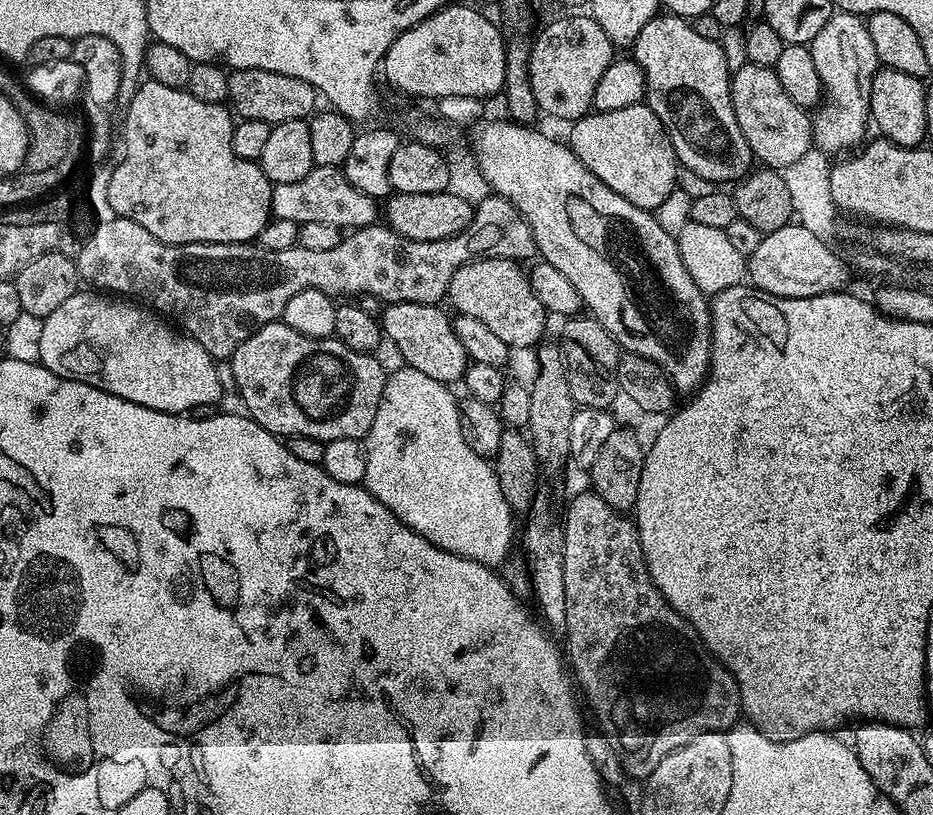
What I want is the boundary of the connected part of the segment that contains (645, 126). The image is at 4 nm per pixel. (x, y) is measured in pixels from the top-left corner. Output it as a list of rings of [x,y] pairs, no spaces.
[[[641,102],[626,106],[622,110],[595,110],[571,125],[572,133],[566,137],[572,153],[614,194],[622,194],[626,202],[639,208],[655,210],[666,200],[666,196],[677,187],[676,151],[668,132],[662,126],[658,114]]]

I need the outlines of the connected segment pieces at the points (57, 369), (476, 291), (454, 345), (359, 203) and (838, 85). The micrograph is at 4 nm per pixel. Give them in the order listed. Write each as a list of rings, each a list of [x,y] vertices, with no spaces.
[[[77,290],[70,298],[66,298],[66,302],[62,302],[62,306],[58,306],[58,310],[54,310],[54,314],[43,317],[43,321],[40,363],[62,378],[86,382],[90,386],[94,386],[98,390],[106,390],[118,398],[126,398],[130,402],[138,402],[150,410],[174,412],[177,414],[191,413],[193,411],[191,408],[204,408],[207,404],[212,404],[216,399],[225,395],[223,386],[218,380],[218,373],[215,369],[217,361],[214,357],[211,356],[210,353],[193,338],[193,336],[189,336],[188,333],[183,330],[177,330],[167,319],[161,318],[155,311],[149,310],[143,303],[137,302],[135,299],[121,298],[116,294],[101,294],[96,290]]]
[[[469,260],[456,271],[454,278],[450,278],[447,299],[452,300],[459,315],[478,318],[478,322],[482,322],[496,337],[502,338],[502,342],[506,342],[509,349],[532,350],[545,339],[544,307],[542,302],[538,302],[538,294],[534,294],[530,286],[527,271],[515,260]]]
[[[422,302],[389,304],[382,312],[382,327],[387,343],[396,347],[407,367],[426,374],[426,378],[434,378],[434,382],[452,386],[455,380],[456,383],[463,381],[470,361],[462,342],[458,342],[458,334],[454,334],[453,317],[442,309],[440,304]]]
[[[315,167],[298,182],[282,182],[272,190],[272,215],[277,220],[302,225],[306,222],[326,222],[341,230],[369,228],[378,220],[378,202],[362,194],[346,178],[340,168]]]
[[[833,11],[832,17],[818,38],[814,38],[810,45],[814,58],[814,70],[818,70],[818,78],[822,85],[822,103],[815,109],[812,116],[812,143],[824,152],[848,152],[859,149],[865,143],[870,132],[870,86],[874,74],[881,67],[878,54],[874,50],[874,42],[870,42],[867,23],[861,17],[849,12]]]

